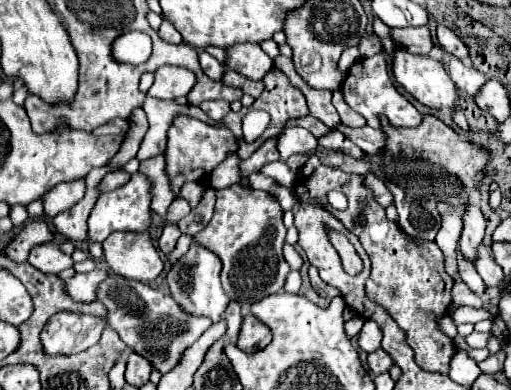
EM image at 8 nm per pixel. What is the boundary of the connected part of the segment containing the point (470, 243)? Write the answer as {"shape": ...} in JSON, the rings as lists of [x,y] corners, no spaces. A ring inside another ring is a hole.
{"shape":[[[471,205],[467,207],[465,217],[463,217],[463,233],[461,233],[461,243],[459,243],[459,251],[467,261],[475,263],[479,245],[483,243],[483,235],[485,235],[483,213],[475,205]]]}

